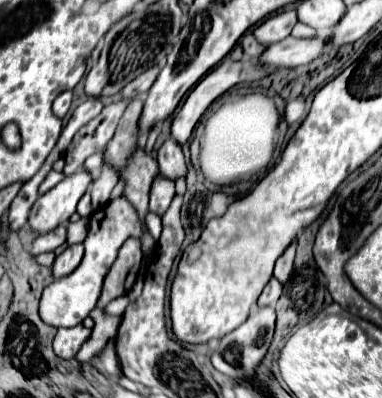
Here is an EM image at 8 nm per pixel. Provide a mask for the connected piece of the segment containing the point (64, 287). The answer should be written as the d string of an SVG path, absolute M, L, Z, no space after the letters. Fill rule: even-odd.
M123 196L105 204L103 208L99 208L97 212L91 214L89 236L83 242L85 256L83 256L81 264L71 272L71 276L55 280L53 284L49 284L43 290L39 314L41 314L45 324L55 326L55 328L73 328L89 316L89 312L95 308L95 304L101 296L101 288L103 288L103 280L107 276L107 270L113 266L113 262L117 258L117 250L121 248L121 244L129 236L141 239L143 255L147 258L151 254L155 242L153 242L149 232L143 232L143 224L139 222L135 210L131 210L131 204Z

